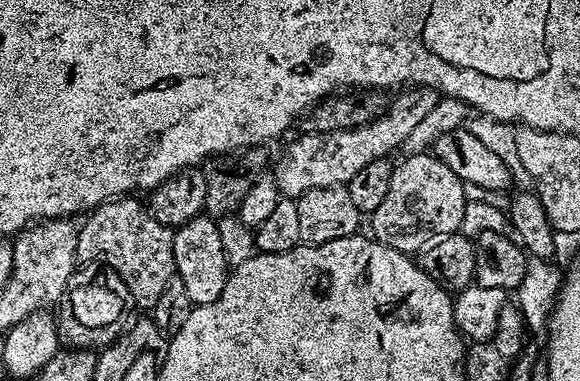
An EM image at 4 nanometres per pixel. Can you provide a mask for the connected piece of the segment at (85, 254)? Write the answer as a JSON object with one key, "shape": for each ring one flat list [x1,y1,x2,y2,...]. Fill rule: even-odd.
{"shape":[[125,195,119,199,103,201,99,207,91,210,83,218,84,226,81,224,78,229,76,259,78,261,105,261,116,266,116,269,124,274,125,281,131,285,136,297,140,298,144,304,148,304,155,301,157,293,160,293,160,289,163,288,164,281,170,283,170,279,175,274,173,230,156,219,149,210,144,210,135,201,136,199,135,196]]}

